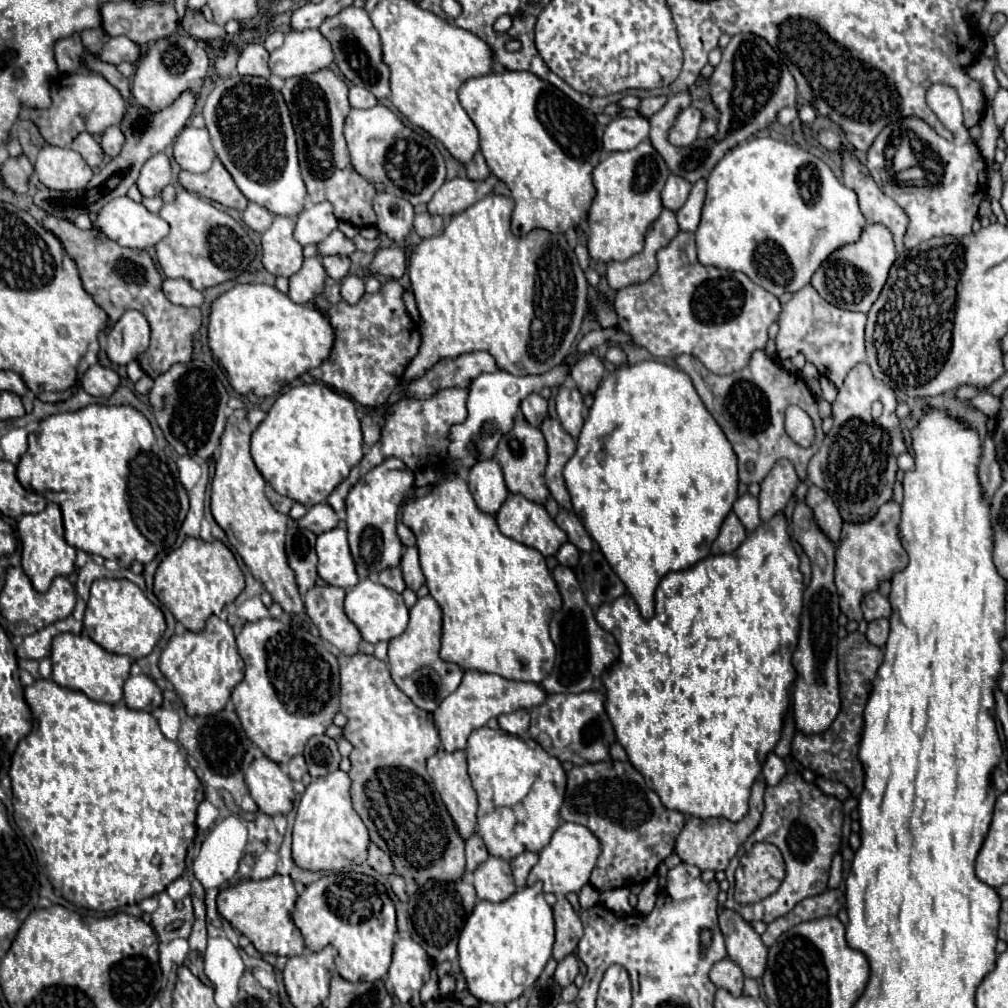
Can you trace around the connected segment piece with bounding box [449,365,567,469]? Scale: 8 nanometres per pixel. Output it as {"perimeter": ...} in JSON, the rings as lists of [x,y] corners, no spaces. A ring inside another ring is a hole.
{"perimeter":[[[555,367],[549,373],[543,375],[525,375],[525,377],[515,377],[507,371],[495,371],[495,373],[481,373],[471,385],[469,385],[469,399],[467,399],[467,409],[469,417],[465,423],[455,425],[451,429],[451,445],[449,453],[453,459],[451,465],[455,469],[471,469],[477,461],[481,459],[491,459],[495,455],[499,439],[511,431],[513,419],[519,411],[521,399],[525,399],[533,391],[541,391],[543,387],[555,387],[563,385],[567,377],[567,367]]]}

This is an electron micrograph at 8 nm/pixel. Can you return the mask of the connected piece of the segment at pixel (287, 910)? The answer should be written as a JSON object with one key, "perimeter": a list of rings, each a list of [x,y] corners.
{"perimeter":[[[273,875],[273,877],[261,879],[261,881],[247,879],[247,881],[237,883],[235,887],[221,889],[217,895],[217,911],[241,935],[245,935],[259,953],[293,957],[293,955],[301,955],[305,949],[303,935],[291,919],[295,899],[297,899],[297,891],[293,887],[291,877]]]}

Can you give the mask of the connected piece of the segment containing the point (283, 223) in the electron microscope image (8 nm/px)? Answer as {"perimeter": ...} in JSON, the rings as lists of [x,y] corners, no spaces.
{"perimeter":[[[275,215],[271,227],[261,233],[261,263],[273,275],[291,277],[301,269],[303,247],[293,239],[295,221]]]}

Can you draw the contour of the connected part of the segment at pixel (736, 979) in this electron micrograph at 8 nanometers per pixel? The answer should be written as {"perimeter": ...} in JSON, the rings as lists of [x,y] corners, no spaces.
{"perimeter":[[[729,957],[717,961],[709,973],[711,981],[717,985],[717,987],[725,987],[727,991],[731,991],[733,995],[741,995],[741,989],[743,989],[743,971],[741,967],[731,961]]]}

